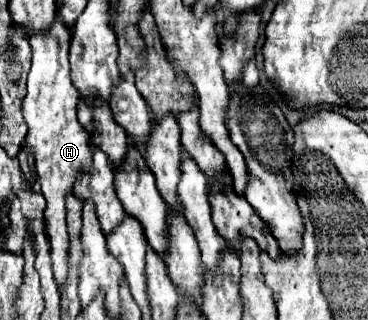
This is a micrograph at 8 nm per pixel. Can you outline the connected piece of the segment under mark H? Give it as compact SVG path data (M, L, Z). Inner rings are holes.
M56 18L52 28L48 30L48 34L32 34L30 36L30 46L32 46L32 66L28 72L28 94L22 100L22 114L24 114L24 122L28 126L28 134L24 138L22 150L18 154L18 162L20 162L20 170L24 174L24 180L34 180L36 184L40 184L42 196L46 198L46 208L44 208L44 226L46 226L46 234L50 240L50 248L52 248L52 264L54 264L54 278L60 286L60 290L64 288L64 282L68 280L68 234L66 234L66 198L74 186L74 182L78 180L78 174L82 174L84 170L88 170L88 166L92 164L92 148L90 148L90 138L84 132L84 128L80 126L78 118L76 118L76 104L80 94L76 92L72 80L70 80L70 64L68 64L68 48L70 48L70 32L68 28ZM28 158L34 160L34 178L30 172L30 162Z

